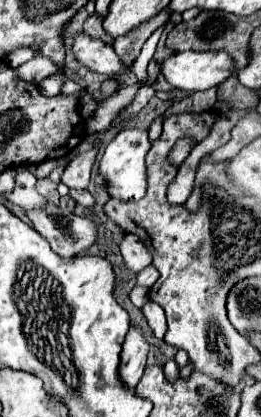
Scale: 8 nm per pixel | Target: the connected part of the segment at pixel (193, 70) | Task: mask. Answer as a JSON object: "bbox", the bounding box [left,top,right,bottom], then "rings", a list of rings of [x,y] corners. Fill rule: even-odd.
{"bbox":[162,52,238,92],"rings":[[[178,52],[166,62],[162,62],[164,78],[184,90],[198,92],[218,86],[226,78],[238,72],[236,62],[226,52]]]}

